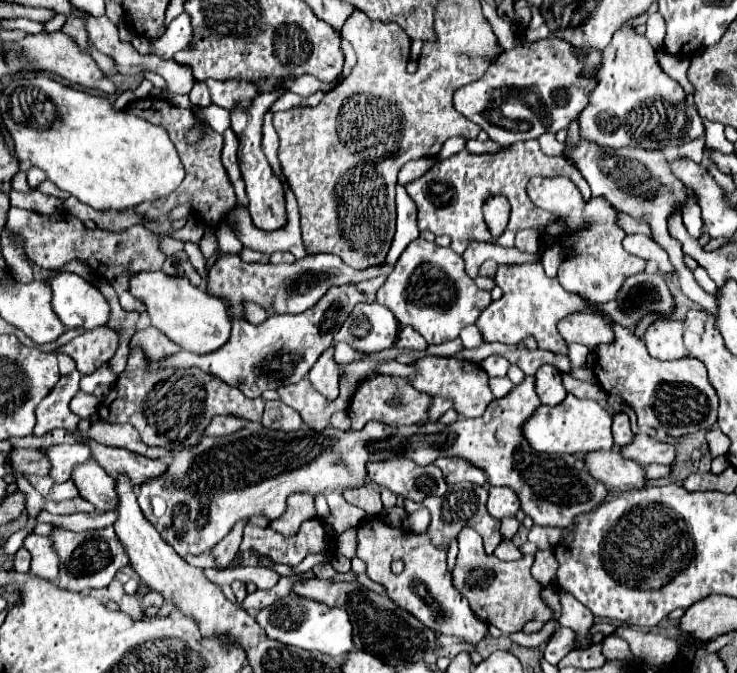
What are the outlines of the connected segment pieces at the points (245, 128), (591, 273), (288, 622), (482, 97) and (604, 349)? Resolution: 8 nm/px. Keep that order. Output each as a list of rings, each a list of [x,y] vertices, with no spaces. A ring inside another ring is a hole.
[[[275,87],[275,91],[261,93],[251,101],[247,109],[233,109],[231,111],[231,129],[235,131],[239,139],[239,169],[241,177],[245,181],[245,193],[249,199],[249,213],[253,219],[253,225],[265,231],[275,231],[285,225],[285,201],[283,201],[283,183],[279,177],[271,171],[271,165],[267,163],[263,151],[261,151],[261,123],[263,113],[267,107],[273,105],[277,97],[281,97],[287,91],[287,87]]]
[[[533,177],[527,183],[527,193],[535,205],[555,213],[557,221],[565,225],[565,231],[559,235],[559,245],[569,251],[571,257],[561,261],[557,277],[567,291],[601,305],[615,299],[615,293],[619,293],[627,277],[645,271],[645,259],[629,255],[623,249],[627,233],[617,223],[619,211],[605,197],[583,201],[583,195],[567,177]]]
[[[287,595],[273,605],[261,609],[255,615],[255,621],[265,629],[267,637],[281,641],[283,645],[295,645],[299,649],[307,651],[321,651],[331,657],[345,655],[353,649],[353,629],[349,623],[349,617],[343,609],[331,609],[327,605],[321,605],[317,601],[299,597],[299,595]]]
[[[547,37],[535,43],[523,41],[517,47],[503,51],[479,81],[457,89],[453,103],[461,115],[477,123],[483,131],[487,131],[489,139],[493,139],[499,145],[537,139],[543,133],[557,133],[561,129],[569,129],[571,121],[577,121],[579,113],[587,107],[587,101],[595,91],[599,69],[601,53],[597,49],[573,49],[567,41],[557,37]],[[585,65],[593,69],[593,77],[587,77],[583,73]]]
[[[607,321],[615,333],[613,345],[595,347],[595,375],[599,385],[611,393],[619,395],[637,415],[639,429],[653,427],[669,437],[681,437],[701,429],[709,429],[717,421],[717,393],[709,385],[707,369],[699,359],[683,357],[679,361],[655,361],[647,353],[641,337],[615,321]]]

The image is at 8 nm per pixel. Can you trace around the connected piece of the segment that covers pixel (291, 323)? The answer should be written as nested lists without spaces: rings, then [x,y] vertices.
[[[355,285],[331,287],[311,309],[299,315],[271,315],[265,323],[253,325],[249,321],[233,321],[231,337],[223,349],[215,353],[197,355],[189,351],[179,351],[159,361],[159,369],[167,367],[197,367],[223,379],[227,385],[243,391],[245,397],[255,399],[265,389],[277,389],[281,383],[299,383],[315,365],[319,355],[333,343],[333,335],[339,331],[343,321],[349,317],[353,307],[369,297]]]

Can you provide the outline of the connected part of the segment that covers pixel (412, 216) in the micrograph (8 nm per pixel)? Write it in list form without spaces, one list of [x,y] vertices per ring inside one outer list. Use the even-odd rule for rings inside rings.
[[[397,183],[397,231],[393,237],[393,245],[391,251],[387,255],[387,263],[395,263],[399,259],[399,255],[405,251],[405,247],[419,237],[419,229],[417,229],[417,207],[411,201],[411,197],[407,195],[407,191],[403,189],[403,185]]]

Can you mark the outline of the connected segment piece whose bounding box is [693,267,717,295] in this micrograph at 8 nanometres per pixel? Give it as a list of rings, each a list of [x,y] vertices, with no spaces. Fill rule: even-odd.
[[[697,267],[697,269],[693,271],[693,275],[695,275],[695,281],[697,281],[697,283],[707,291],[707,293],[713,295],[713,293],[717,291],[717,285],[711,281],[711,277],[707,275],[707,271],[705,271],[703,267]]]

